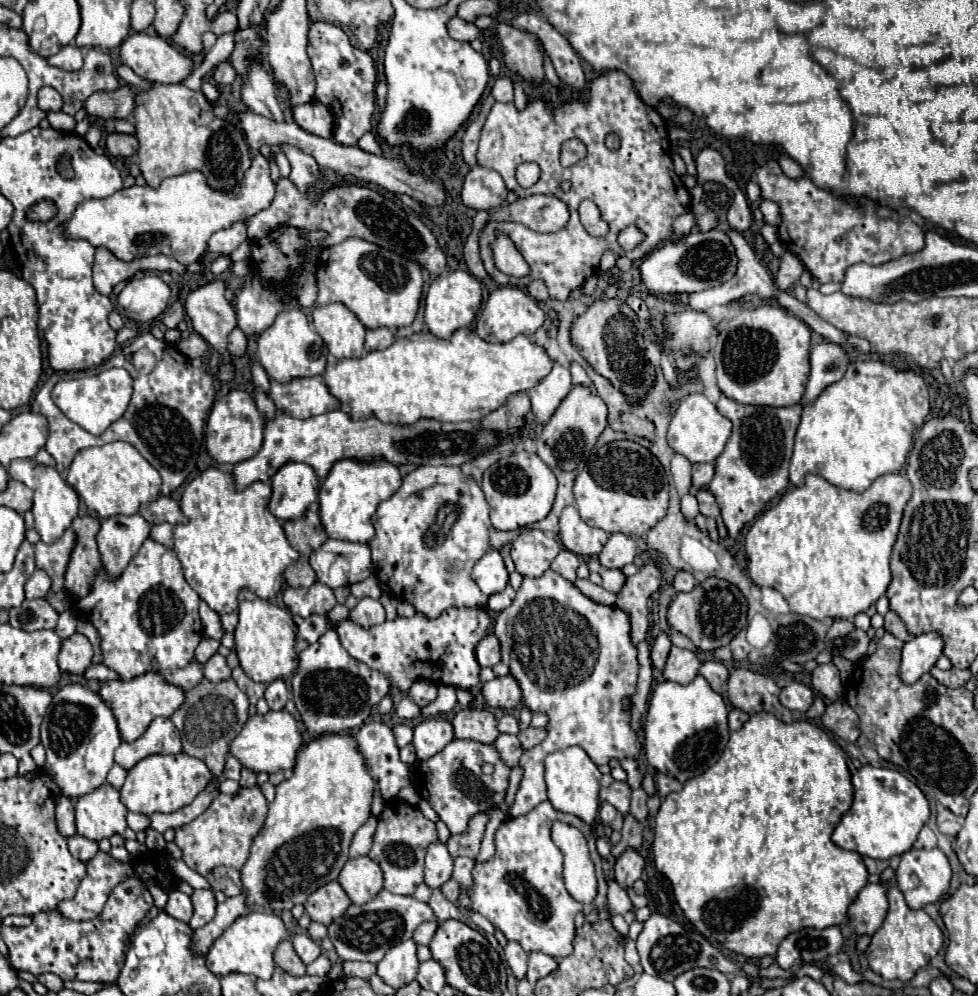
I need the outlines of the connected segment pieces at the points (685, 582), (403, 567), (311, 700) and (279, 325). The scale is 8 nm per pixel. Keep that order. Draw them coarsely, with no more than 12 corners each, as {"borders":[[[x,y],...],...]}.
{"borders":[[[676,572],[676,592],[690,592],[696,580],[690,572]],[[418,466],[372,516],[378,582],[426,618],[484,608],[490,506]],[[336,628],[300,652],[292,700],[312,738],[362,726],[388,678]],[[300,310],[258,338],[270,380],[324,374],[328,348]]]}

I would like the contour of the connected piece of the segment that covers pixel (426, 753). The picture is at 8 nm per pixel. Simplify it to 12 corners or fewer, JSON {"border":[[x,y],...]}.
{"border":[[428,718],[414,726],[416,760],[454,740],[452,724]]}

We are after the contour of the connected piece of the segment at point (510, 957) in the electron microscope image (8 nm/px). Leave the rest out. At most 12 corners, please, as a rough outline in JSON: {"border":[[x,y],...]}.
{"border":[[518,942],[504,948],[506,962],[512,974],[526,978],[528,954]]}

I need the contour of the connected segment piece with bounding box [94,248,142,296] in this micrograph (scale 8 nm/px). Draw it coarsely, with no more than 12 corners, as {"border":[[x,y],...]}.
{"border":[[106,248],[94,258],[94,288],[108,296],[114,284],[142,266],[116,260]]}

